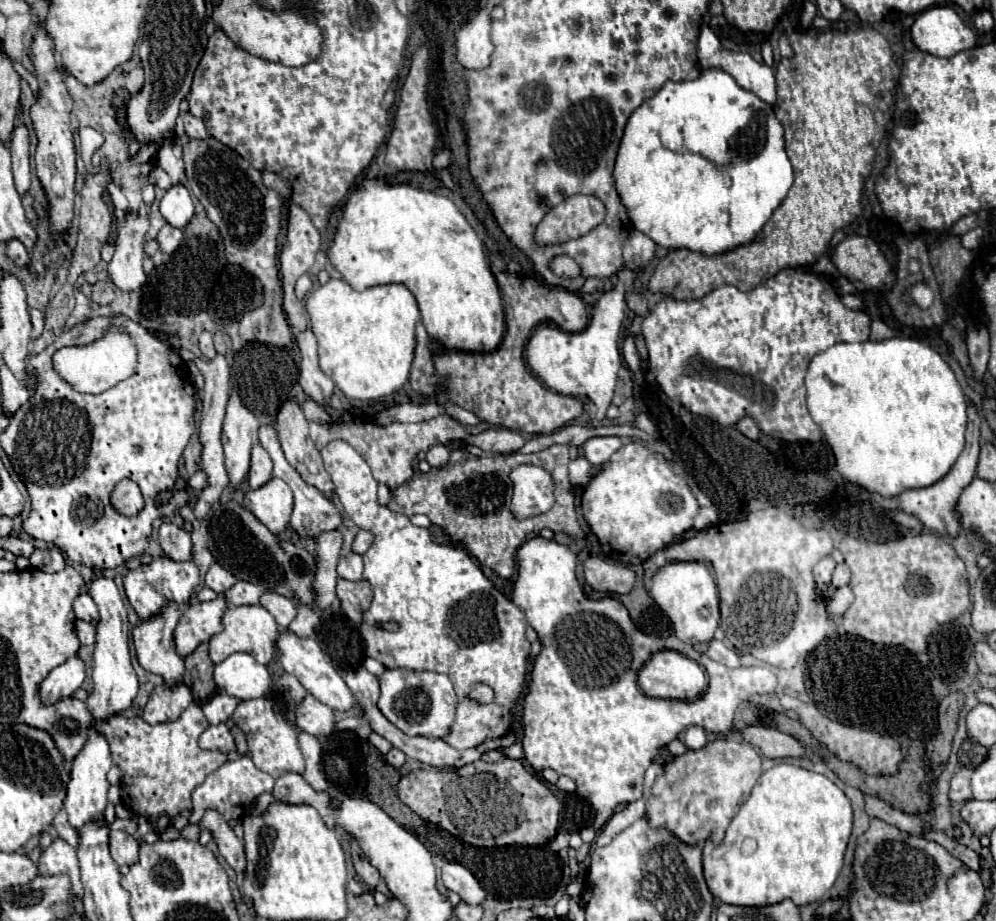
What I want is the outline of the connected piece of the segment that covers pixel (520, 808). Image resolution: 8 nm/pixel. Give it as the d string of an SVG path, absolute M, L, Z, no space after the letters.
M504 757L498 763L476 761L472 765L464 765L462 769L450 771L414 771L400 779L398 795L404 805L408 805L422 819L438 825L440 829L464 837L464 839L480 839L474 845L486 847L502 847L502 845L544 845L554 839L560 821L560 805L556 805L556 797L552 791L534 775L530 775L518 759Z

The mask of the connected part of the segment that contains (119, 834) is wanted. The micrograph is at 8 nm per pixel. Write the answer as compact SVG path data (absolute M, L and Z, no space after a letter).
M110 831L110 855L116 865L134 865L138 861L138 841L126 831Z

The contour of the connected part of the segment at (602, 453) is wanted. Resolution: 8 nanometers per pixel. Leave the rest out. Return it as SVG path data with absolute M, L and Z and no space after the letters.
M594 437L590 441L584 443L584 457L592 463L592 465L602 465L606 463L612 453L616 453L622 447L622 439L620 437Z

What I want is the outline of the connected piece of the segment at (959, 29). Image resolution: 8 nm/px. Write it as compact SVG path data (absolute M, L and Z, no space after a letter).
M950 5L922 11L910 31L916 47L934 57L954 57L964 49L972 49L978 39L976 31Z

